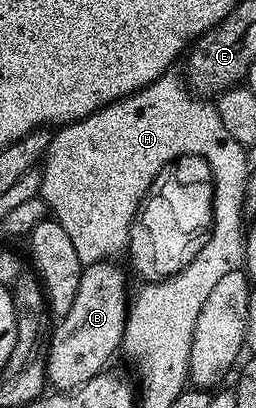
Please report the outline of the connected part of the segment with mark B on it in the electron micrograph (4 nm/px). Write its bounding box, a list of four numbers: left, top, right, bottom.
[45,261,131,392]

